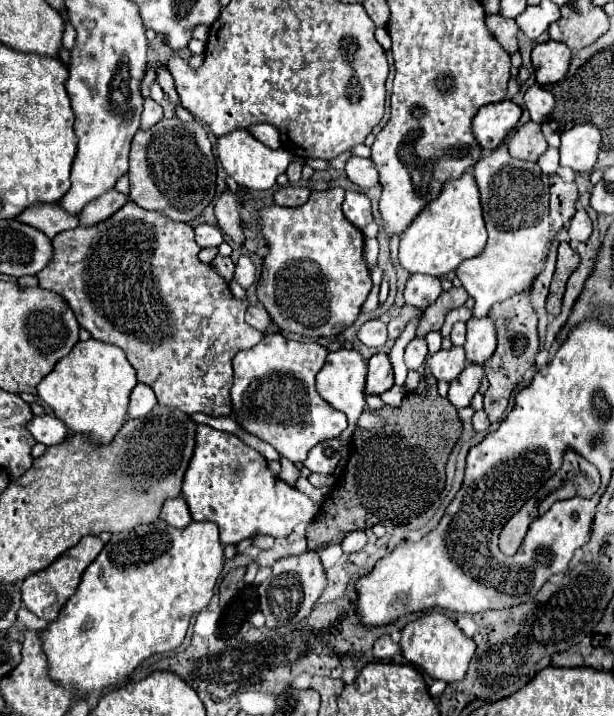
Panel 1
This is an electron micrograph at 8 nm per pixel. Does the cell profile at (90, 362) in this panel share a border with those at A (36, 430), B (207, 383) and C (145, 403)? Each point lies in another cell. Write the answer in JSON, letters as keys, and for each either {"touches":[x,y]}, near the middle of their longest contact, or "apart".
{"A":{"touches":[59,420]},"B":{"touches":[122,351]},"C":{"touches":[129,401]}}

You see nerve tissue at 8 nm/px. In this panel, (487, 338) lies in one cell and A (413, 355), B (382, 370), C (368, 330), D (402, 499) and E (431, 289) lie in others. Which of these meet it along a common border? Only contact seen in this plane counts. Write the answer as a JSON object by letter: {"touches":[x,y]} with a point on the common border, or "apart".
{"A":"apart","B":"apart","C":"apart","D":"apart","E":"apart"}

